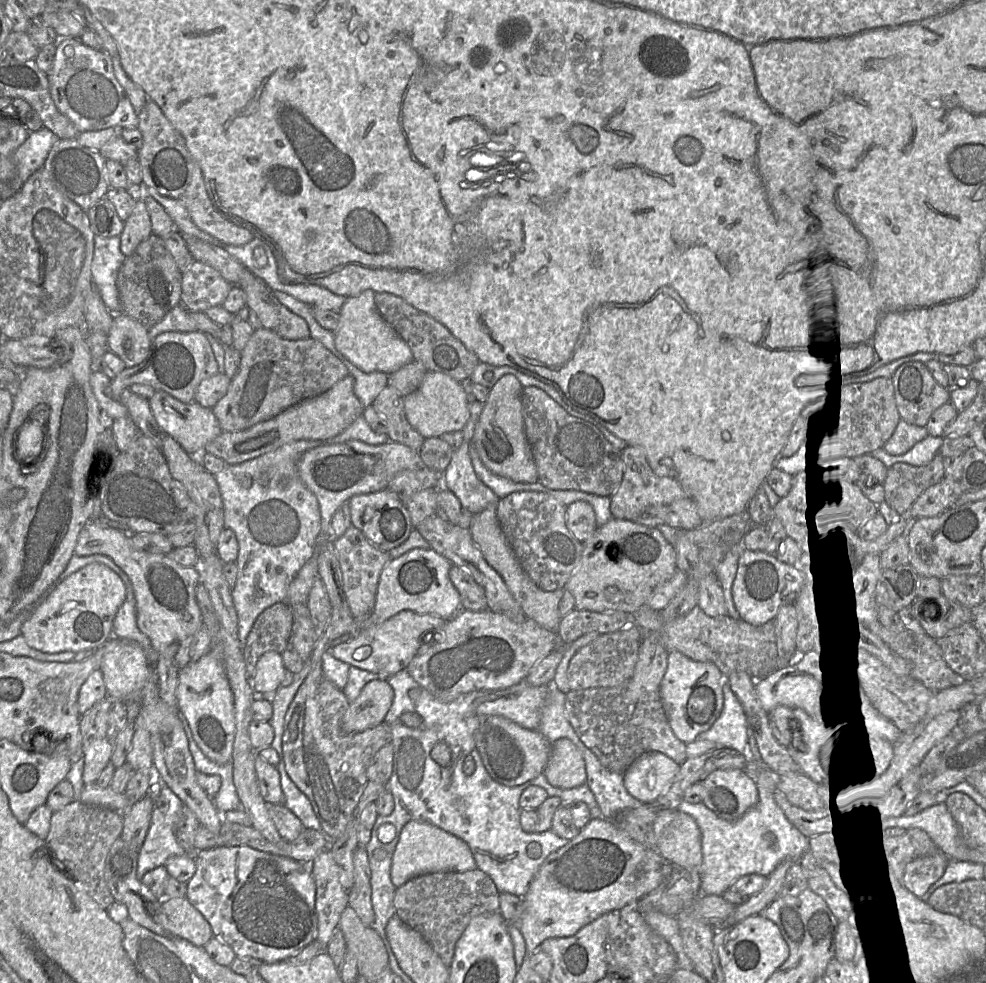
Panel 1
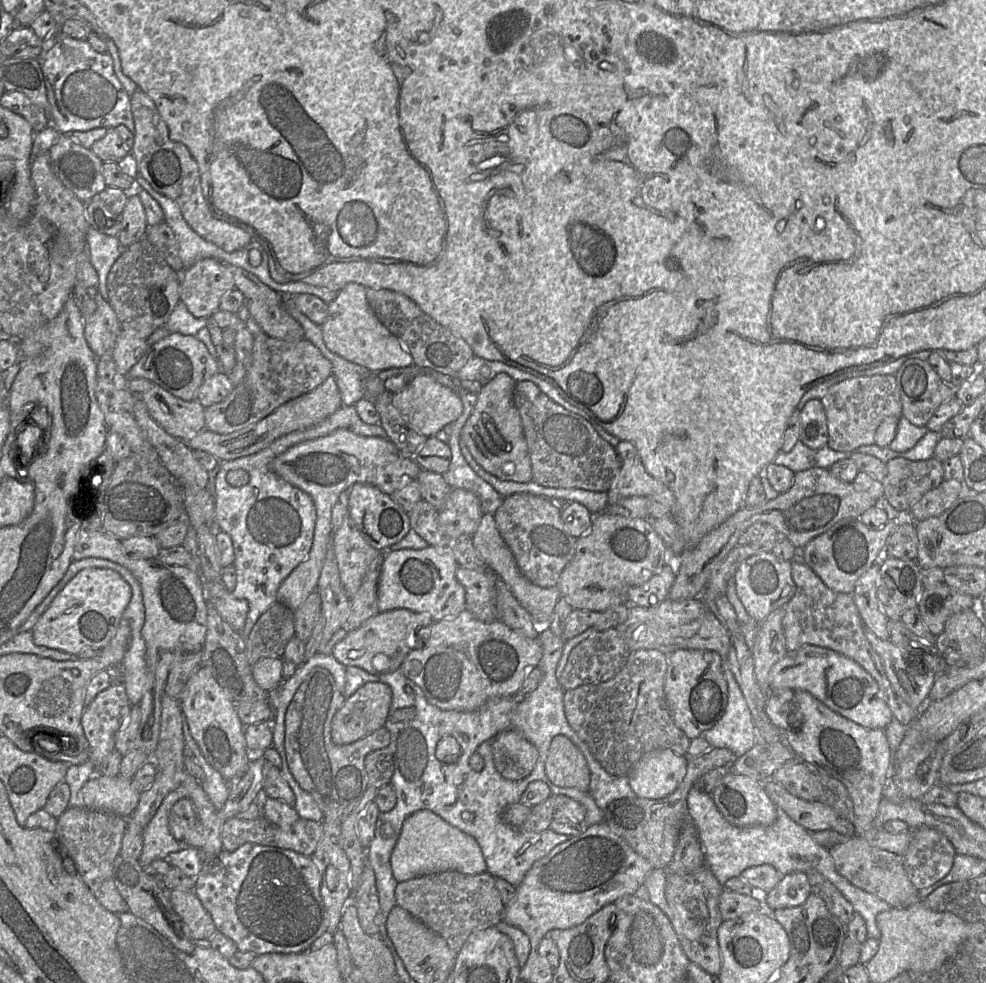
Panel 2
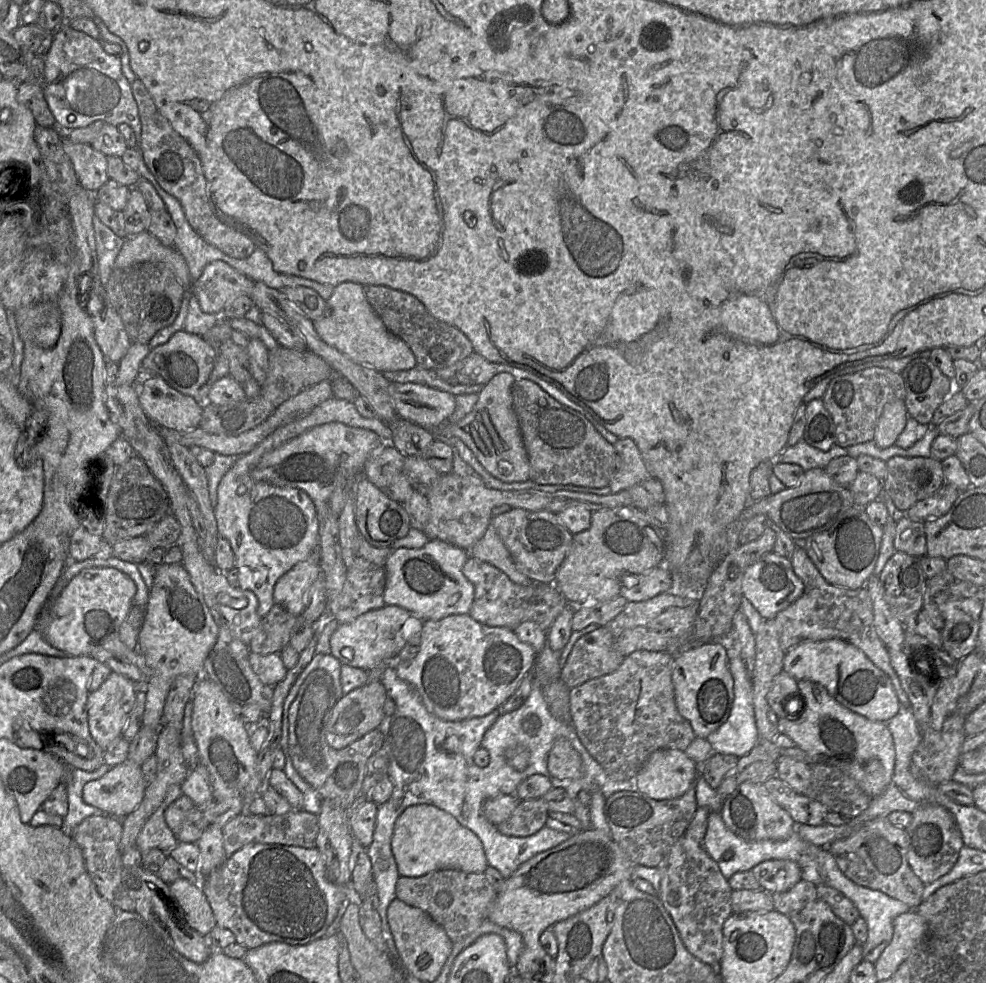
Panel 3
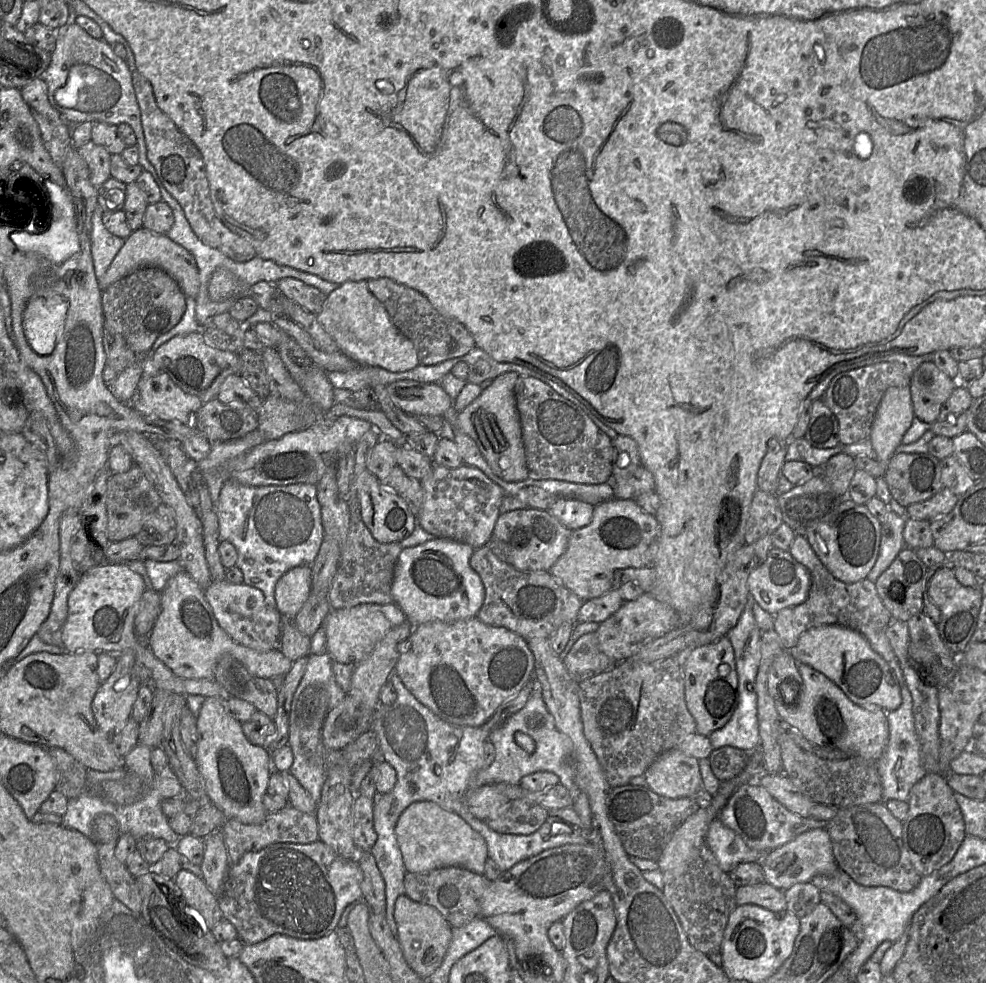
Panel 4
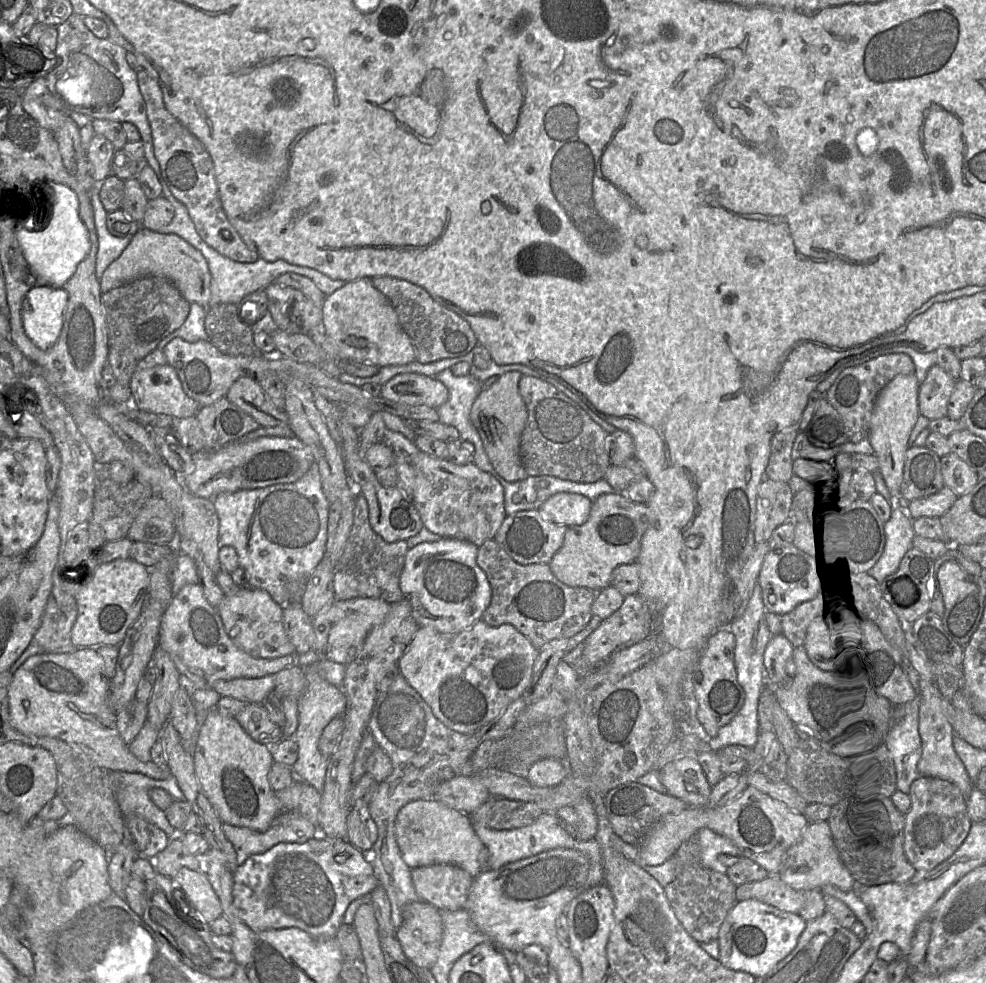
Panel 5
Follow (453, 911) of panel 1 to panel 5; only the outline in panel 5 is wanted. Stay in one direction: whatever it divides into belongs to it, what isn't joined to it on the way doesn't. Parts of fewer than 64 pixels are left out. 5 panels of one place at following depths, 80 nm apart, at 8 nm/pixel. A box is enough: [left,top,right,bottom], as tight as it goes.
[412,864,474,910]

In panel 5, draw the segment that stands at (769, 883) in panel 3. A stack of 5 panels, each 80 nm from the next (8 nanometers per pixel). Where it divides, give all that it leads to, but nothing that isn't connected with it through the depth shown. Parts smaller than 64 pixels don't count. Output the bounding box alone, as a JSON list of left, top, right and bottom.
[776,820,855,891]

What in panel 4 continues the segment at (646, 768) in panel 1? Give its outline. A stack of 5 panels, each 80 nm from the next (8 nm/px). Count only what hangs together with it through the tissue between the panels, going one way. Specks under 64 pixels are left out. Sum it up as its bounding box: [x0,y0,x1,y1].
[645,748,703,799]

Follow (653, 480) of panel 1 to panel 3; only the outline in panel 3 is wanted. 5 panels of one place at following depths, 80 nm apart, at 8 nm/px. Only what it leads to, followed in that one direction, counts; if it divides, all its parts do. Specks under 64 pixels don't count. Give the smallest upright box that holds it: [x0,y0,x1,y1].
[609,438,651,494]

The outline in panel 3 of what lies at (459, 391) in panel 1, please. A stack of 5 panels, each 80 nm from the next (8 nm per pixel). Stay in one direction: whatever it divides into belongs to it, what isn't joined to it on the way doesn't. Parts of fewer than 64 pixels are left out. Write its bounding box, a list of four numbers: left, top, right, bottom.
[389,382,455,430]

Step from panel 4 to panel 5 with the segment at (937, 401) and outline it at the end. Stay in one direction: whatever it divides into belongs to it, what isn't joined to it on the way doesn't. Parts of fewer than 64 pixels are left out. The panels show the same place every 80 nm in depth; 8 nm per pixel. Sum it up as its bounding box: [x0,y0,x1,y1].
[918,364,956,420]

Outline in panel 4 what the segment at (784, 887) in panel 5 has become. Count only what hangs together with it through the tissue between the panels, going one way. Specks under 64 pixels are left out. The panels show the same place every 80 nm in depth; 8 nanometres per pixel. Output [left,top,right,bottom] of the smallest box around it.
[736,881,787,912]

